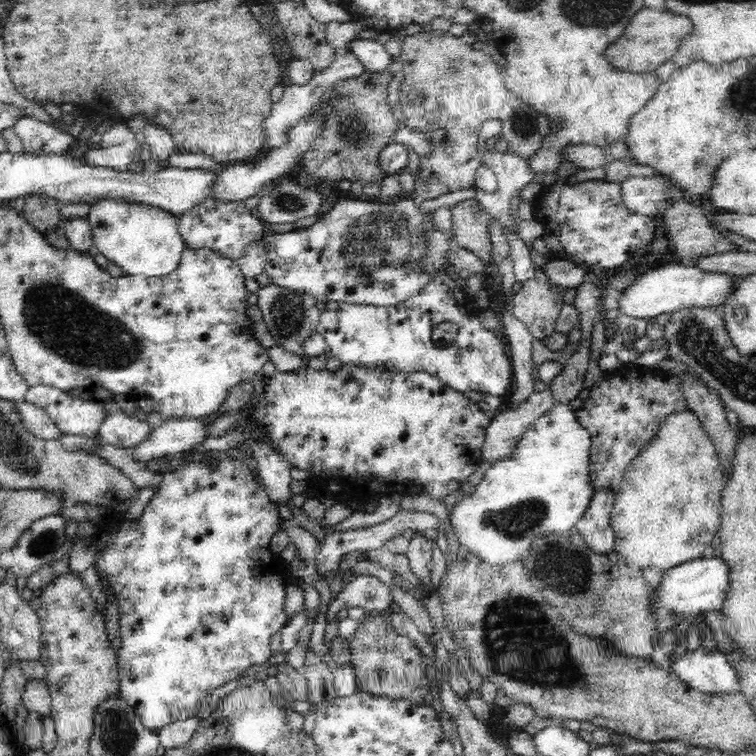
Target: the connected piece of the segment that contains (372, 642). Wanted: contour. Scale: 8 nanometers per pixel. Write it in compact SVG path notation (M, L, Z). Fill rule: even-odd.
M384 614L366 620L349 639L351 662L356 671L358 691L398 700L408 700L414 705L428 705L425 697L431 689L426 681L426 660L414 642L392 630Z

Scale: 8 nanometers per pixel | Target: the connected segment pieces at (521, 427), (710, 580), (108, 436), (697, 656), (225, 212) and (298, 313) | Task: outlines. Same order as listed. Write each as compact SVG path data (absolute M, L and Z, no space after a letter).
M546 388L544 391L532 392L528 400L518 404L518 408L494 414L485 432L483 462L493 465L496 460L508 456L528 427L537 418L544 416L555 402L550 389Z
M708 556L698 560L692 560L676 567L670 568L664 572L663 580L660 587L652 589L650 592L649 610L651 610L654 619L658 616L660 608L666 608L668 614L677 612L679 616L694 617L703 614L706 611L720 610L724 605L726 592L728 592L729 585L729 568L726 567L724 560Z
M108 407L106 418L100 424L99 437L104 443L125 449L140 444L152 432L148 421L128 416L118 407Z
M701 646L694 654L684 654L680 660L674 660L670 668L672 674L696 691L712 695L741 692L738 670L718 648L707 651Z
M209 196L194 207L178 216L179 233L188 248L210 248L232 260L239 260L248 244L264 238L265 222L255 212L248 211L244 202L216 202Z
M270 283L257 292L255 304L262 312L263 322L267 325L268 332L275 338L275 345L304 359L306 366L309 364L309 357L304 353L302 346L308 336L317 332L317 324L320 318L320 310L316 307L317 300L301 291L293 291Z

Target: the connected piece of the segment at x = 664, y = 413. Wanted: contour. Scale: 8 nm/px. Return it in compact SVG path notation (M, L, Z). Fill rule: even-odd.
M622 365L620 372L592 388L590 400L578 412L577 422L590 436L589 484L594 491L616 492L632 460L676 412L688 410L684 380L660 368Z

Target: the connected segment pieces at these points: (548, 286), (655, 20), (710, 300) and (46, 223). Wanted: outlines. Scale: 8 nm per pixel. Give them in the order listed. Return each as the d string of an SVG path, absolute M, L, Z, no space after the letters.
M536 271L534 278L523 282L522 287L512 296L513 315L523 322L536 340L544 341L549 334L555 331L555 322L565 305L562 296L565 289L550 282L550 278L542 271Z
M644 7L640 9L614 41L605 46L604 60L616 71L634 74L652 72L668 60L672 61L682 37L691 31L691 22L684 15L672 14L672 11L660 11Z
M670 260L666 264L642 273L627 287L620 298L620 312L634 318L649 318L663 312L674 312L692 306L709 306L721 309L721 302L733 289L736 276L730 273L706 272L696 265L682 265Z
M38 195L25 196L21 213L34 229L42 233L59 227L60 208L56 199Z

